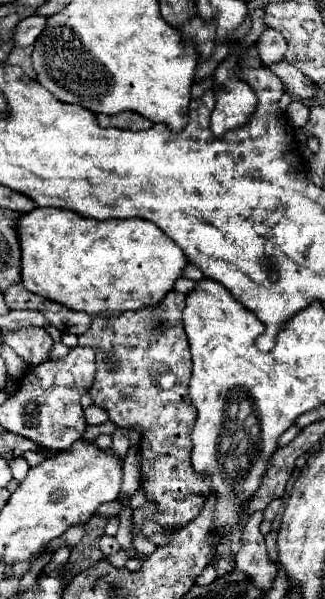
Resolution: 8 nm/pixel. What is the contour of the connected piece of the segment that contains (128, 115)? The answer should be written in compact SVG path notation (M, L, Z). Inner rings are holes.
M121 112L113 118L105 116L105 114L99 114L97 116L99 120L99 126L103 128L123 128L123 130L147 130L151 128L153 124L147 120L147 118L141 118L139 114L133 114L133 112Z

